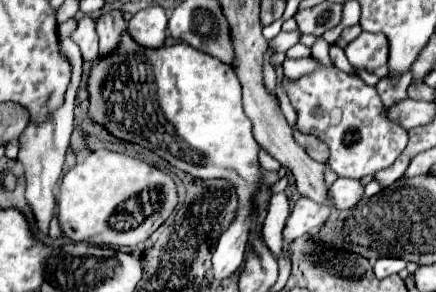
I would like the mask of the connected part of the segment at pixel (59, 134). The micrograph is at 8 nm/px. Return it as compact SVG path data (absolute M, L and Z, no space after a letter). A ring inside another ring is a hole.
M70 38L62 40L62 52L68 56L68 60L72 64L72 80L68 84L66 100L64 100L60 112L56 112L56 116L52 116L52 120L44 122L44 124L28 124L28 128L18 138L18 142L20 142L18 160L24 164L24 178L26 178L26 202L28 202L30 210L32 210L36 226L38 226L38 230L42 234L48 234L50 220L52 220L54 210L56 210L54 188L56 188L58 180L62 178L64 154L68 150L70 134L74 130L72 128L72 122L74 122L74 98L76 98L76 90L78 90L78 84L80 84L80 74L82 74L82 54L80 54L80 48Z

